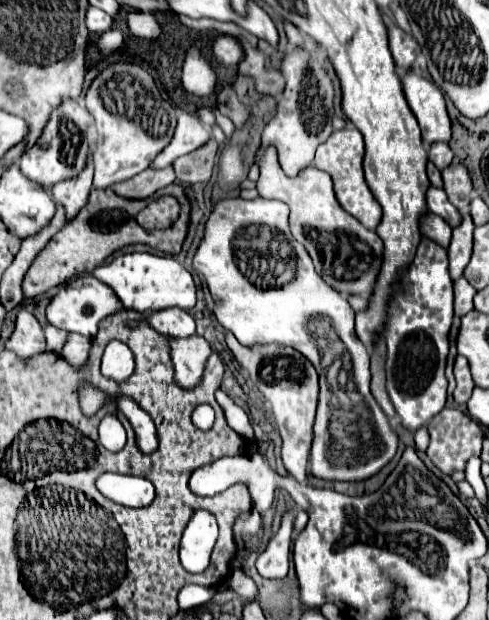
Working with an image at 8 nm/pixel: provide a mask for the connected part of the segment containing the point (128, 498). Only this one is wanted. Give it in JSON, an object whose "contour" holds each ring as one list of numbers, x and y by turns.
{"contour":[[102,474,96,482,98,490,128,508,144,508,156,498,152,484,140,476,120,476,120,474]]}

